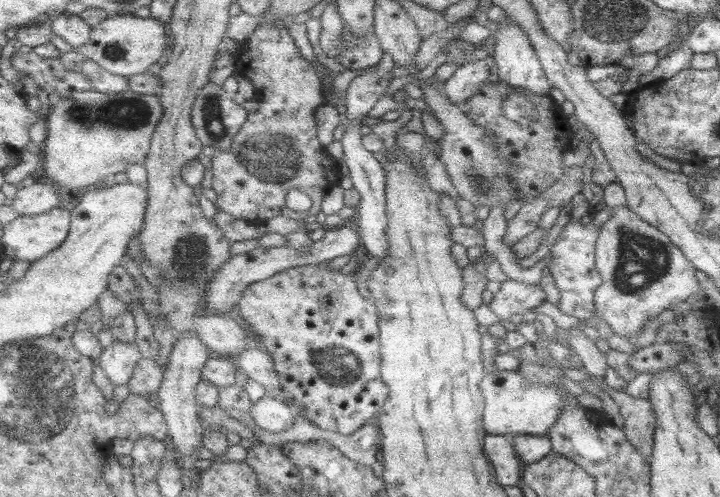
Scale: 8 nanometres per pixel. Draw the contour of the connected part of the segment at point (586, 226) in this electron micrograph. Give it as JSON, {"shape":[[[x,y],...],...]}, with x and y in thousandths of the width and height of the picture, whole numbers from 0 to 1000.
{"shape":[[[822,433],[806,443],[792,441],[782,455],[779,471],[763,503],[763,523],[758,533],[763,553],[768,559],[771,577],[776,586],[774,622],[782,634],[793,636],[804,646],[821,642],[826,632],[825,586],[835,571],[835,559],[826,541],[825,527],[825,497],[833,455],[824,451],[821,439]]]}

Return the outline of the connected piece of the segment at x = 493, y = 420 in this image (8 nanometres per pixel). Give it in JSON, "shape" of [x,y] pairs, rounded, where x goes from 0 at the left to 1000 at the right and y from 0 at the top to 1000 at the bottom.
{"shape":[[[689,738],[683,751],[675,753],[667,781],[675,813],[672,859],[686,875],[707,881],[721,873],[754,877],[778,841],[785,819],[785,805],[774,783],[735,773],[729,757],[710,738]]]}

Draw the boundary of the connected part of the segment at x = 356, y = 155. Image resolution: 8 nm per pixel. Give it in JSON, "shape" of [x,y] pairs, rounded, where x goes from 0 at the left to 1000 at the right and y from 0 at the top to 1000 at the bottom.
{"shape":[[[481,235],[476,243],[478,272],[474,282],[478,320],[483,336],[486,362],[490,366],[501,396],[500,412],[497,414],[497,461],[501,471],[504,493],[511,511],[521,515],[524,525],[538,519],[540,503],[543,503],[543,489],[538,483],[538,455],[540,455],[540,441],[538,431],[536,404],[536,370],[538,352],[533,332],[518,314],[514,302],[510,302],[503,288],[501,247],[488,241]]]}

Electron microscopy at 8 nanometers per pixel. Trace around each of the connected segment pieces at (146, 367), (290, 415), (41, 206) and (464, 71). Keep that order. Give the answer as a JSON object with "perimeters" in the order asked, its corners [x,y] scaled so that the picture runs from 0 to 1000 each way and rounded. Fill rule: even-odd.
{"perimeters":[[[[197,720],[188,738],[186,753],[179,767],[183,793],[214,795],[224,785],[226,771],[226,740],[215,720]]],[[[374,793],[353,809],[346,833],[360,861],[382,871],[407,861],[413,839],[399,809]]],[[[47,366],[38,376],[26,374],[14,410],[28,435],[60,431],[85,414],[79,380],[79,372],[74,366],[71,370]]],[[[665,119],[646,127],[635,135],[628,153],[617,165],[615,185],[629,209],[638,213],[663,187],[669,169],[678,165],[679,153],[682,153],[682,141],[676,121]]]]}

